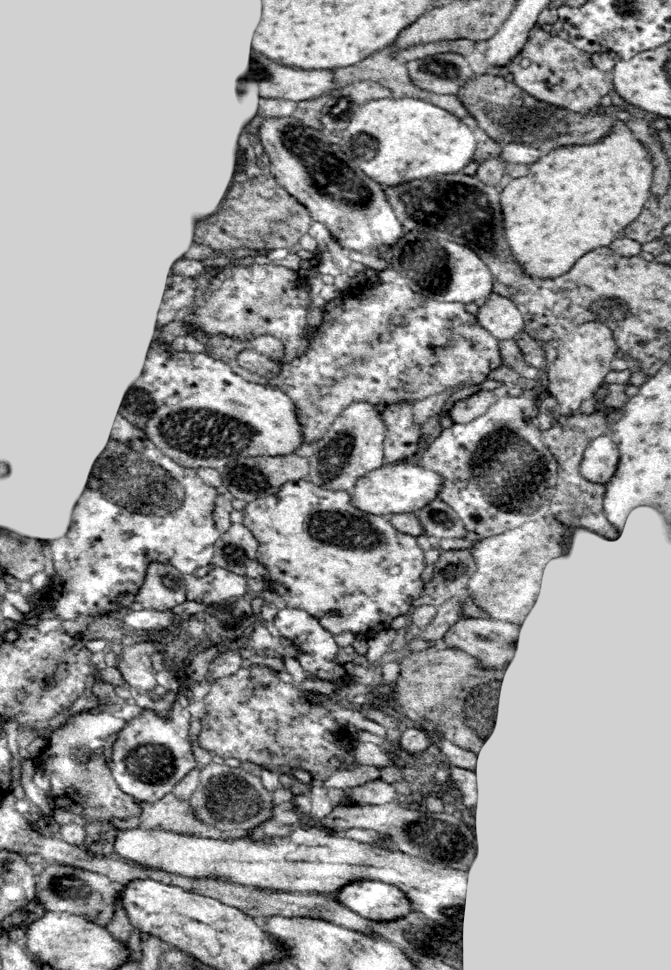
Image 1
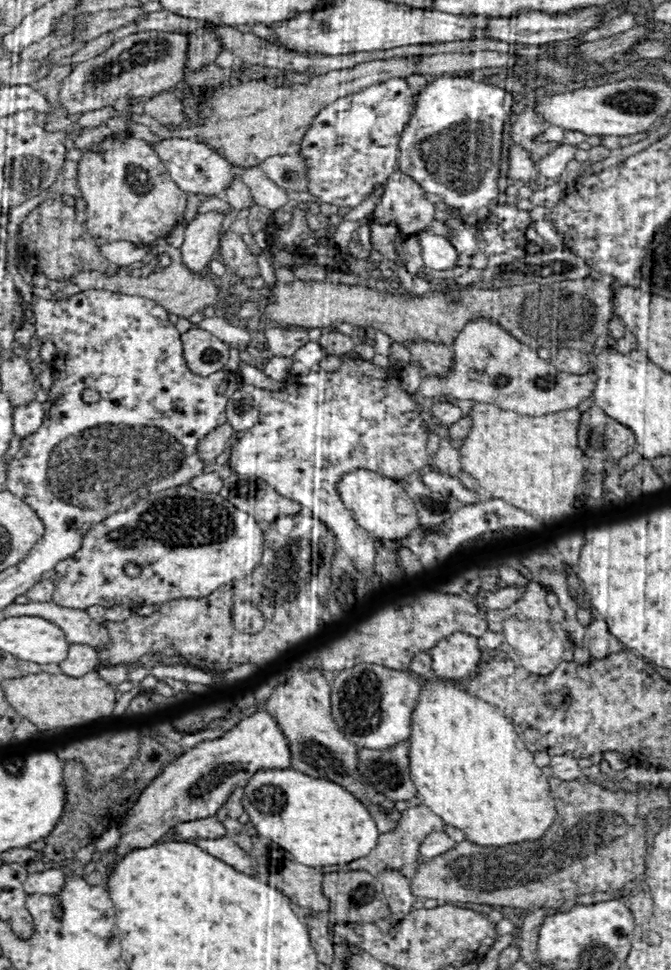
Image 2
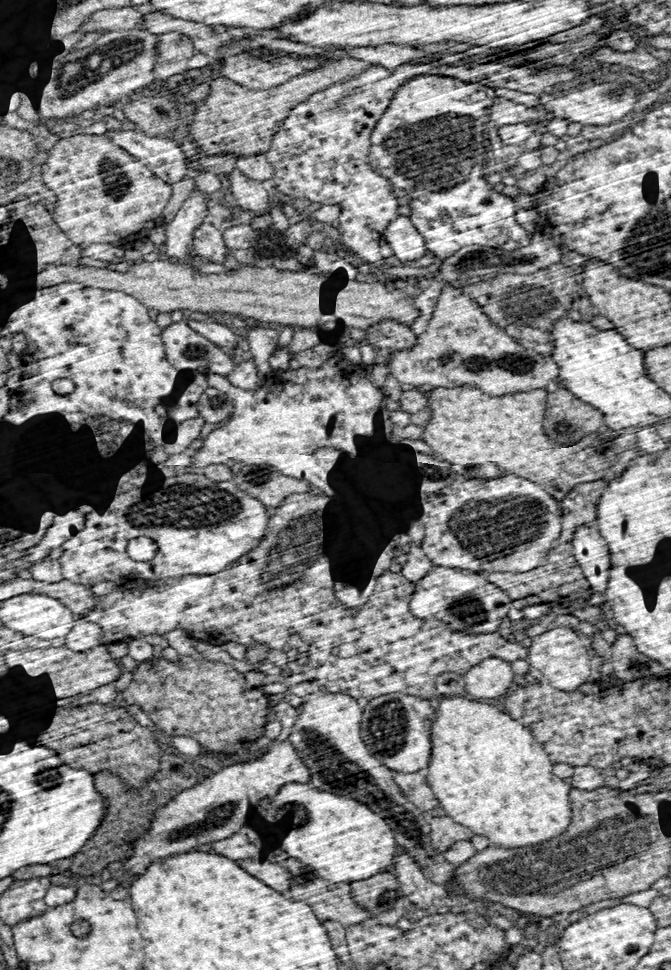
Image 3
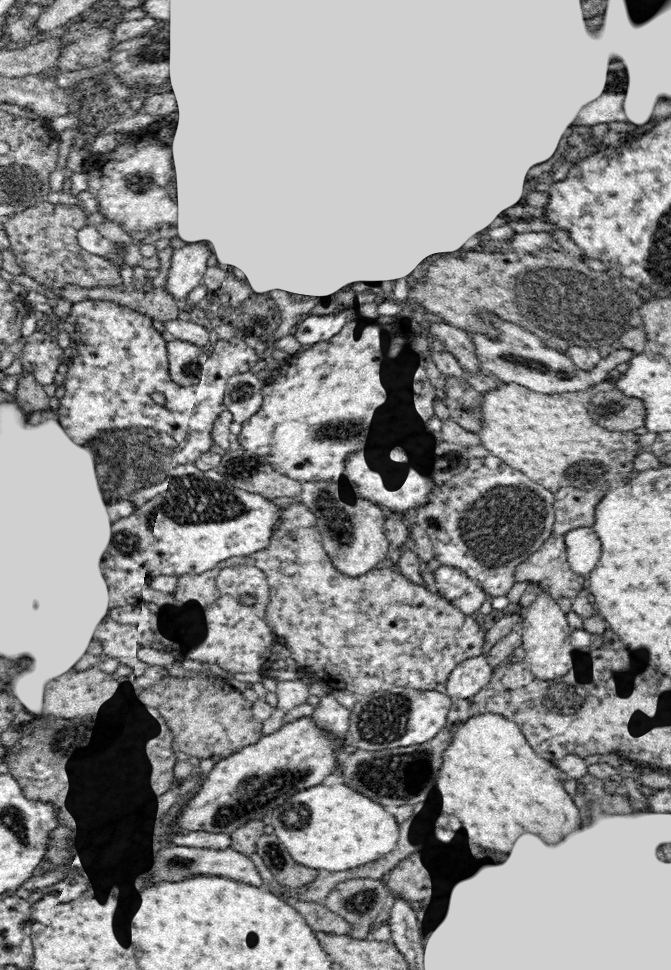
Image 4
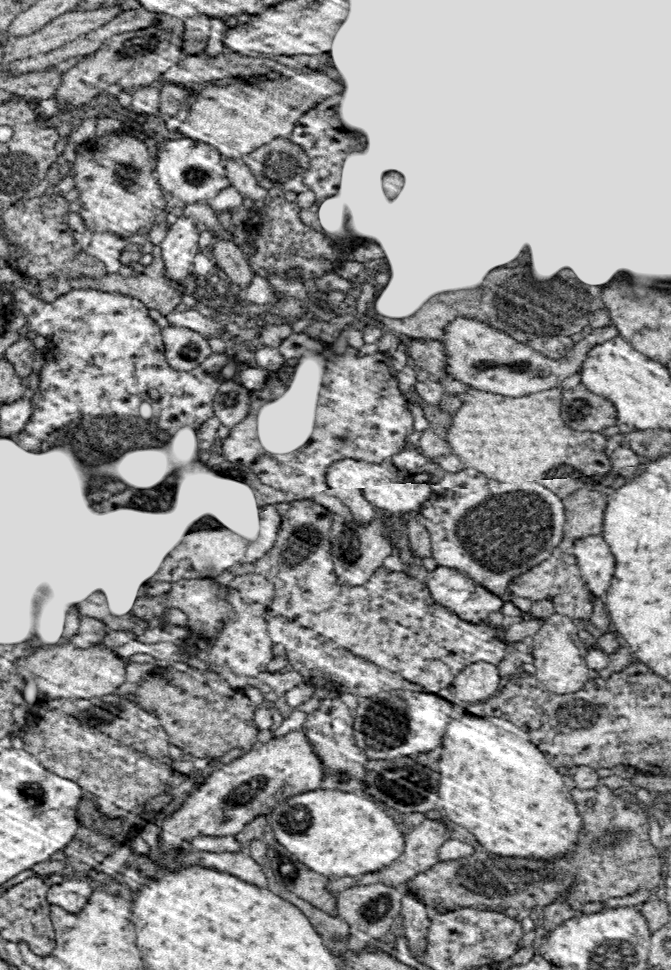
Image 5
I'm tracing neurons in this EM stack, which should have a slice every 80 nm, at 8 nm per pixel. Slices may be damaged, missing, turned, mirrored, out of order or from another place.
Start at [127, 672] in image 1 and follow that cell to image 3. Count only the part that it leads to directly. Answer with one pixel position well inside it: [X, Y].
[179, 233]

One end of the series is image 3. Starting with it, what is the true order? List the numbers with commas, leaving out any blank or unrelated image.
3, 2, 5, 4, 1

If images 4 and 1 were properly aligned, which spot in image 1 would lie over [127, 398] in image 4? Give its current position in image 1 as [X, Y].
[110, 535]

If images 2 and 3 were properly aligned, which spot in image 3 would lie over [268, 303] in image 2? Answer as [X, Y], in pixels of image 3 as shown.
[247, 299]

